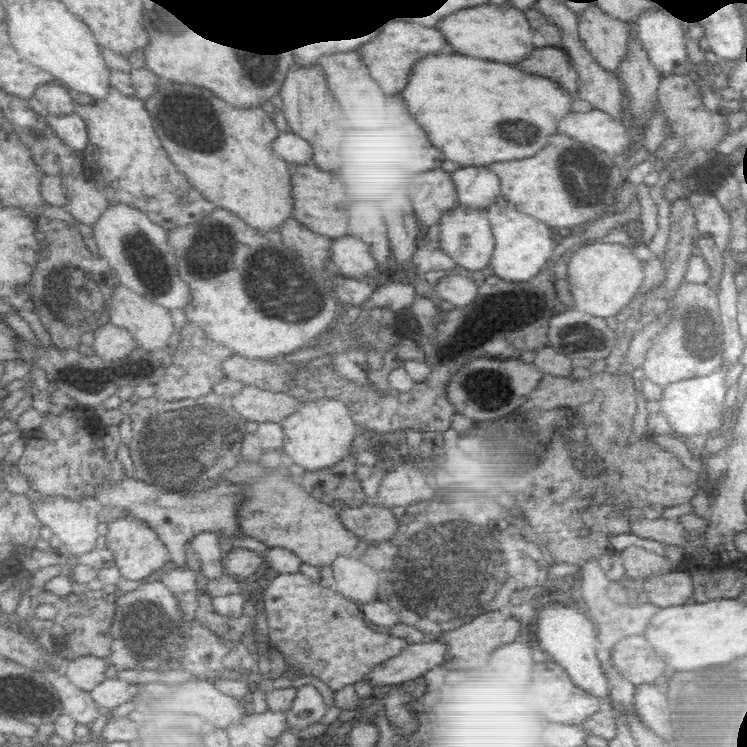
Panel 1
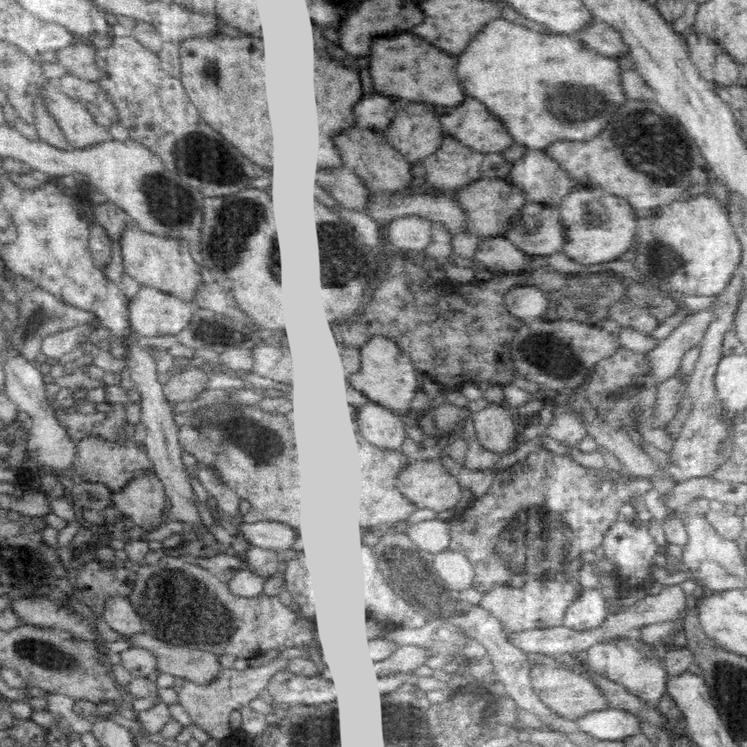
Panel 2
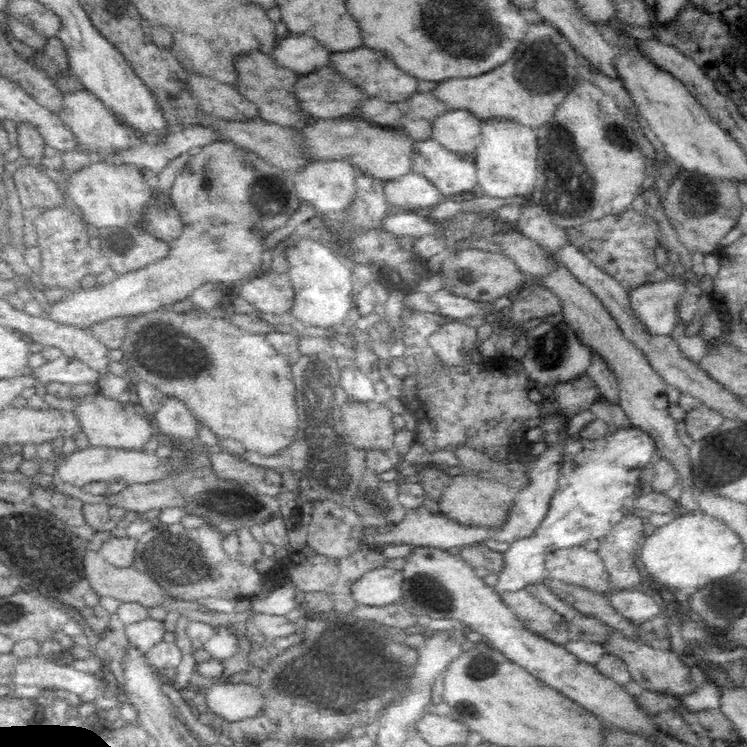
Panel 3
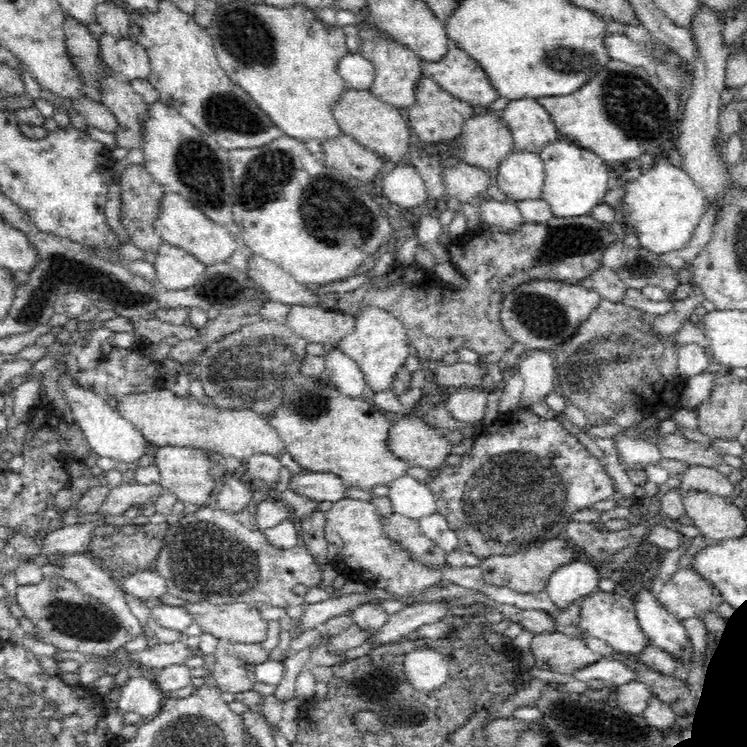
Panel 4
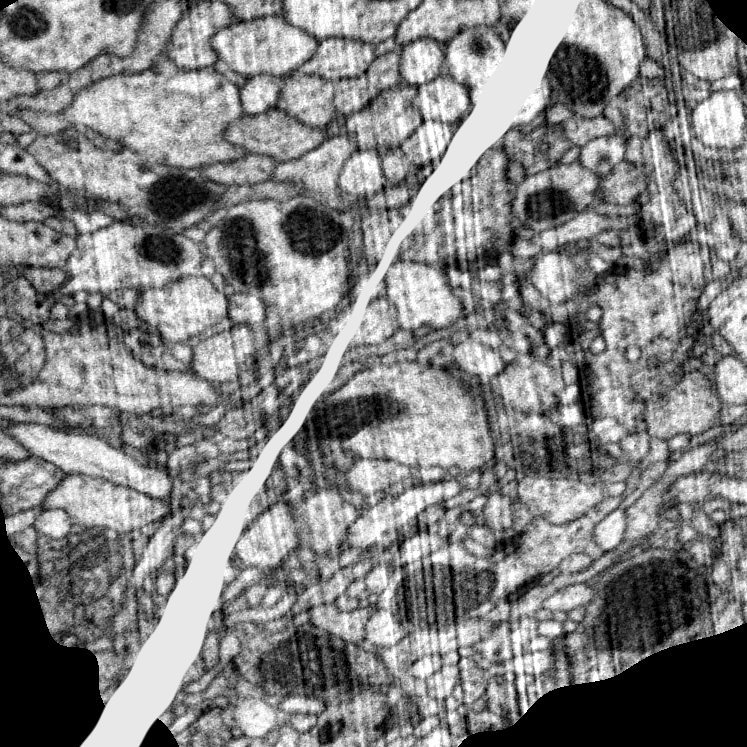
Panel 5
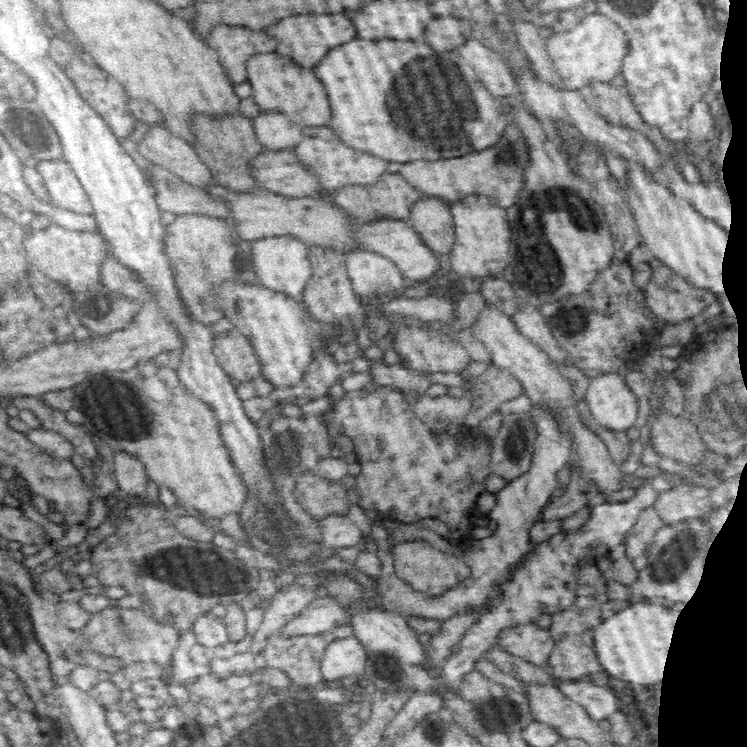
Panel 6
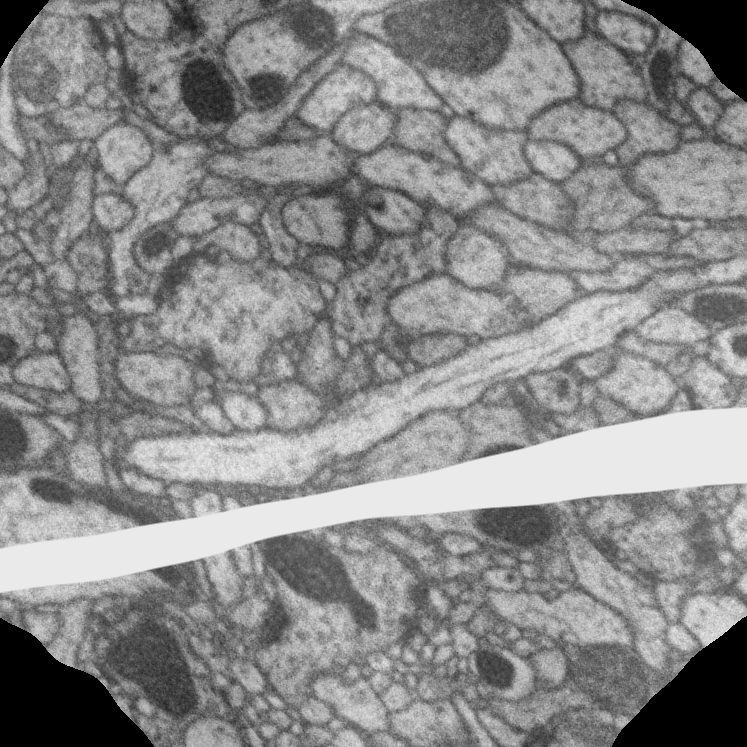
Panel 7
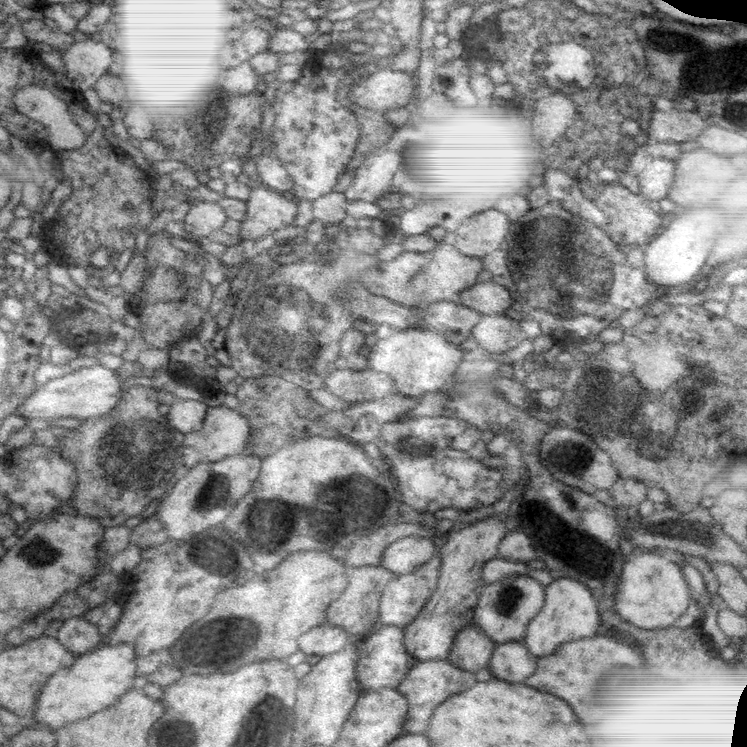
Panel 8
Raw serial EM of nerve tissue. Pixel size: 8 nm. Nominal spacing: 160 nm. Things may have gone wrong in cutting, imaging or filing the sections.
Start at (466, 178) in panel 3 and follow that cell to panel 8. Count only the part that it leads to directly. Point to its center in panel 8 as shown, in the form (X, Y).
(504, 609)

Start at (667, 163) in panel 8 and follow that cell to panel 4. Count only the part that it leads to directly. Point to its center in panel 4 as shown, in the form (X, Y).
(575, 580)

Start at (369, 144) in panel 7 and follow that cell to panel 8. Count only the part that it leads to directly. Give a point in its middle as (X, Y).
(511, 660)

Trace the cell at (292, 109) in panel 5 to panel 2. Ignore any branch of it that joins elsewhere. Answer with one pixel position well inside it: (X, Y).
(415, 132)

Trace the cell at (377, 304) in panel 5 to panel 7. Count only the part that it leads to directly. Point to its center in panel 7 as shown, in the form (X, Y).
(432, 350)

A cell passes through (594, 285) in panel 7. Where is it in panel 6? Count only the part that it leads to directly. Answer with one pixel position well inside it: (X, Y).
(173, 196)

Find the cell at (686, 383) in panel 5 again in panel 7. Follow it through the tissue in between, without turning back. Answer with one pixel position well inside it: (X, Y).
(167, 380)

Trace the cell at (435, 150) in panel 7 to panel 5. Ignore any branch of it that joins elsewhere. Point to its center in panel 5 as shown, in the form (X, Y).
(352, 95)

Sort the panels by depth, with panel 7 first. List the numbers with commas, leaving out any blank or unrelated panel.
7, 6, 3, 5, 2, 4, 1, 8

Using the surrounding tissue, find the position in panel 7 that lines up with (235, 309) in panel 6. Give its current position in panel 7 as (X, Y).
(466, 315)

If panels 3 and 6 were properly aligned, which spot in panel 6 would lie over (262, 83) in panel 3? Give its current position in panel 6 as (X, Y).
(237, 153)

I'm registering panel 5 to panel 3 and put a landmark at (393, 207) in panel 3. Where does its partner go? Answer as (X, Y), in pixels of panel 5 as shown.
(417, 176)

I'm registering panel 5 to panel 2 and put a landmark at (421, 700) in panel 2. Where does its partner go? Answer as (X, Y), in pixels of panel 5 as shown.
(667, 548)

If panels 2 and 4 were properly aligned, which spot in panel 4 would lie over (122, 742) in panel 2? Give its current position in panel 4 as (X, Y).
(142, 700)

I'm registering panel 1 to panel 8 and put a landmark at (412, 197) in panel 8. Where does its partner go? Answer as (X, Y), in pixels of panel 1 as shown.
(284, 605)

